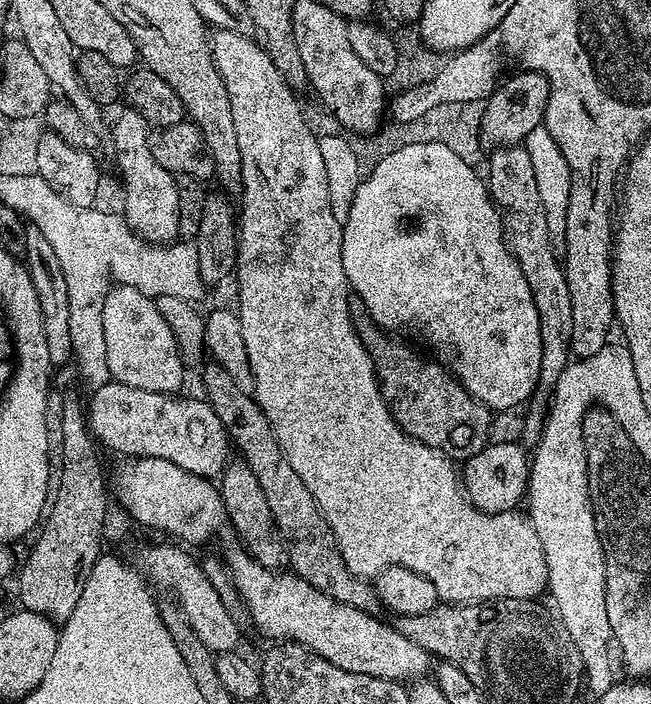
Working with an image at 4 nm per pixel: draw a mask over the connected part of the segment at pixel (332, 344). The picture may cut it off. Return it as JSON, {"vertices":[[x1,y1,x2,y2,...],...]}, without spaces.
{"vertices":[[225,28,213,31,210,36,210,43,212,46,212,61,214,66,218,70,218,74,222,74,222,82,226,86,226,90,230,94,230,110,234,114,234,130,238,133,238,150,242,154,242,193,244,192,244,205,239,205,238,208,238,247,236,249,236,266,234,269,234,281,240,287,240,308,238,307,238,315,240,321,242,322,242,342,246,342,246,352,248,354,248,361,252,366,255,378,255,391,254,395,256,398,256,403,259,404,260,408,266,414,266,418,270,422,270,426,274,430,274,434,278,438,278,442,282,446,282,450,286,454,286,458,290,462,290,466,294,466,294,471,297,472,298,478,302,478,302,482,306,482,306,490,310,490,310,494,314,498,314,502,320,508,320,512,326,518,326,522,330,526,330,530,334,534,336,539,336,545,338,550,342,554,342,558,346,562,346,566,358,577,361,578,374,578,377,576,381,570,386,566,391,564,397,564,398,566,406,566,410,570,414,570,418,574,422,574,426,578,430,578,430,582,434,582,436,587,437,597,441,601,450,604,479,604,486,600,505,600,506,598,518,598,519,600,531,600,533,598,539,597,539,592,542,593,548,587,548,567,546,566,546,554,542,550,542,542,538,542,538,534,534,530,532,521,525,518,523,515,519,516,519,511,513,510,510,512,498,512,495,514,489,514,486,512,479,512,475,506,469,502,468,497,462,487,461,477,458,475,458,468,453,461,449,460,443,452,438,452,436,449,426,446,422,441,416,440,412,436,405,434,396,425,396,419,390,414,390,410,386,406,386,402,382,398,380,393,380,384,376,381,376,371,372,365,372,359,370,354,366,354,366,350,362,346,362,342,358,338,358,334,354,330,352,325,352,319,350,318,350,310,348,309,348,298,350,295,350,289,348,286,348,279,346,278,346,270,342,270,342,234,344,229,342,227,342,222,338,218,334,218,334,214,330,210,330,198,328,197,328,183,326,182,326,166,322,162,322,150,320,149,320,142,317,133,312,133,312,128,310,125,304,121,304,112,300,109,300,104,296,101,297,93,292,87,284,81,284,76,279,72,274,66,274,62,266,54,266,50,261,46,255,39,251,40,251,35,245,34,243,32,231,32]]}

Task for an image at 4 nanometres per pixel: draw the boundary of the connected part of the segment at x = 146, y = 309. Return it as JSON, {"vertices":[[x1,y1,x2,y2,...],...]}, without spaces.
{"vertices":[[115,285,106,296,102,312,103,338,106,343,106,362,109,377,117,384,134,386,138,390,150,390,165,394,179,393,186,367,182,361,175,334,160,314,153,297,142,294,136,287]]}

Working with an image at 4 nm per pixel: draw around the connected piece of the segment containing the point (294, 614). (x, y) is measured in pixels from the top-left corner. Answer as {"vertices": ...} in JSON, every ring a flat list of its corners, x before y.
{"vertices":[[239,543,226,545,222,556,248,608,249,621,253,625,256,623,258,631,273,636,273,641,302,644,326,658,326,662,334,662,334,666,354,674,408,682,427,673,424,671,428,668,430,654,422,650,422,646,410,642,410,638,403,636,391,623,383,624,376,614,330,598,291,571,262,566]]}

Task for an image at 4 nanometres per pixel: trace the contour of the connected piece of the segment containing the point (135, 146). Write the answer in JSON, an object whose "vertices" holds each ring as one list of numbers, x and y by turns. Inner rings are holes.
{"vertices":[[125,107,124,113,112,124,112,148,116,151,116,168,124,183,122,215,141,240,153,246,164,246,175,241,182,229,180,218,180,188,177,177,160,165,150,150,150,125,134,108]]}

